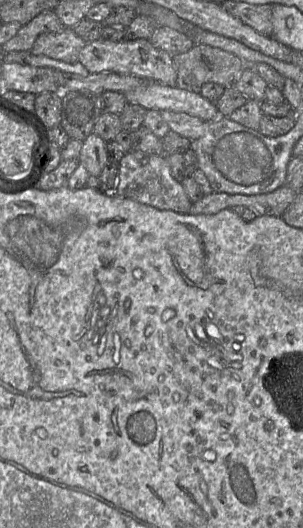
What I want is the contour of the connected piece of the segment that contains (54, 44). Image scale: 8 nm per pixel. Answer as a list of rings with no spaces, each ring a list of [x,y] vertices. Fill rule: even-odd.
[[[64,28],[61,32],[39,35],[30,52],[32,55],[75,63],[85,45],[86,42],[74,32],[73,28]]]

